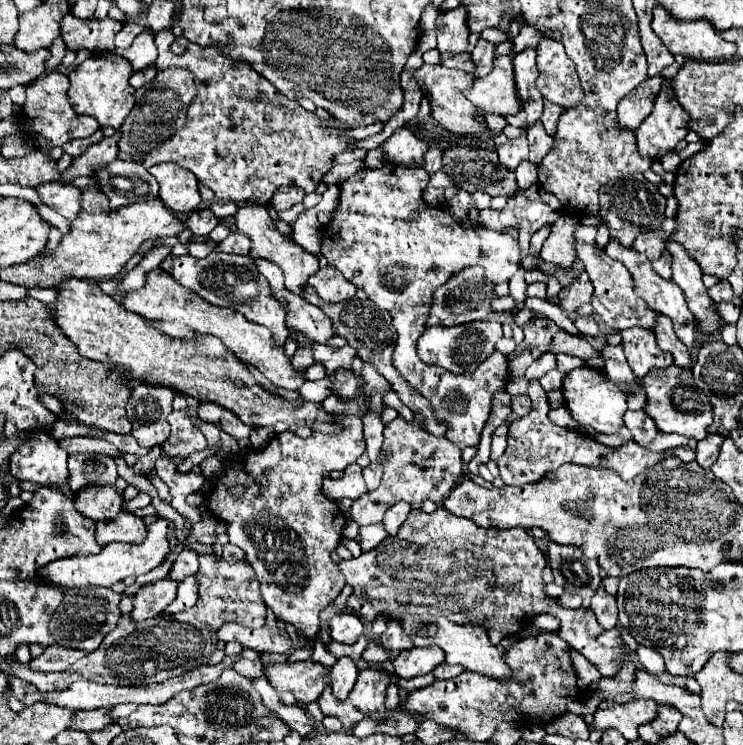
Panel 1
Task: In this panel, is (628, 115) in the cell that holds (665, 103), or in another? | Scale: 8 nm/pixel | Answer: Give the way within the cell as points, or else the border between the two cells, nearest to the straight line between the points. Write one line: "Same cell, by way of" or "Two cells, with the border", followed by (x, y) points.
Two cells, with the border (635, 132), (639, 125), (651, 114), (655, 99), (659, 91), (661, 91), (664, 78)

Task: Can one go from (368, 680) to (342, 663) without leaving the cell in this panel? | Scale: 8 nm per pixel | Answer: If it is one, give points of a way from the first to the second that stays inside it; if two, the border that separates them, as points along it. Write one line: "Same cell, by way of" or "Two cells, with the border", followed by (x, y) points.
Two cells, with the border (330, 682), (333, 695), (337, 699), (346, 700), (351, 689), (354, 689), (359, 671)

